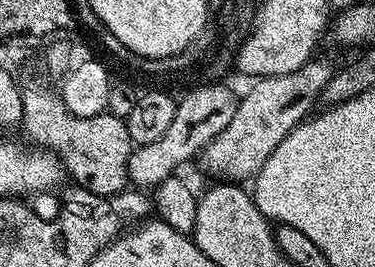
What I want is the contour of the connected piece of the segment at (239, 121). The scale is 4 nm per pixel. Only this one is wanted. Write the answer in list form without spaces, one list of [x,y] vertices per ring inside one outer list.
[[[315,57],[292,73],[253,80],[249,84],[251,87],[247,89],[246,96],[243,94],[239,98],[238,108],[232,121],[228,121],[228,126],[202,150],[200,164],[202,163],[203,169],[210,175],[219,175],[217,178],[222,181],[253,180],[264,165],[264,161],[272,157],[276,145],[280,145],[280,141],[284,141],[284,137],[288,137],[288,133],[292,133],[295,127],[315,110],[314,102],[317,104],[321,100],[322,90],[324,85],[328,85],[331,74],[332,67],[329,67],[321,57]]]

